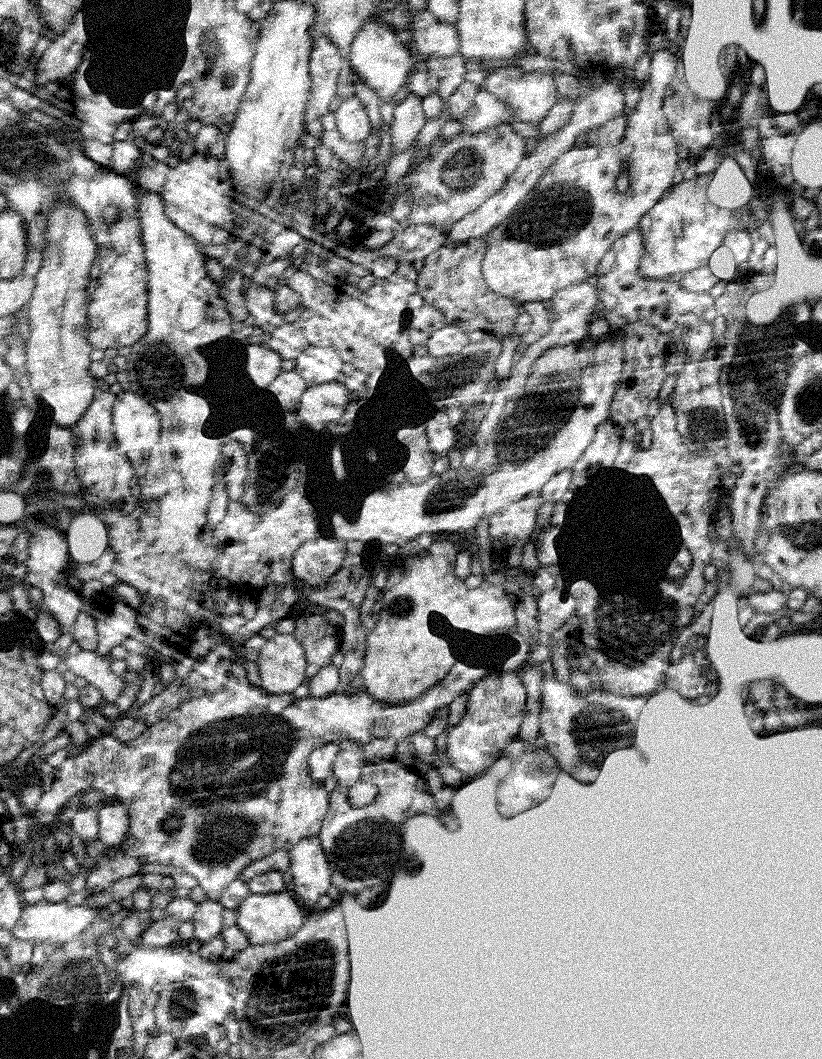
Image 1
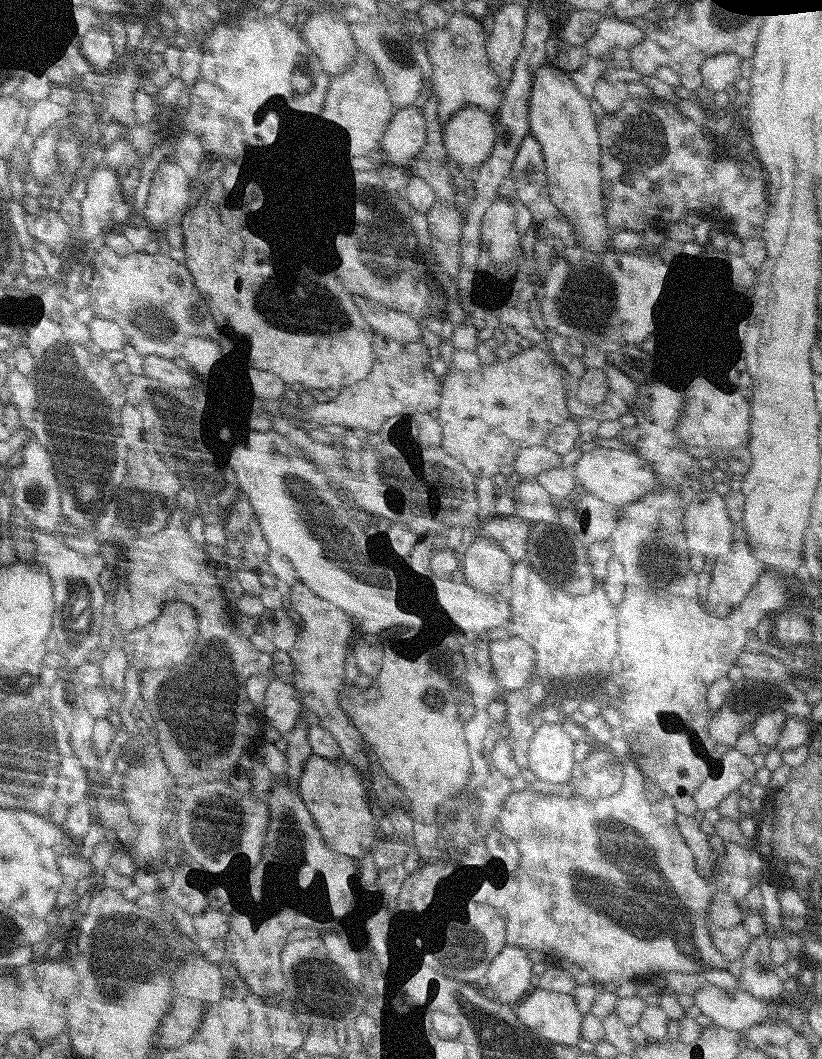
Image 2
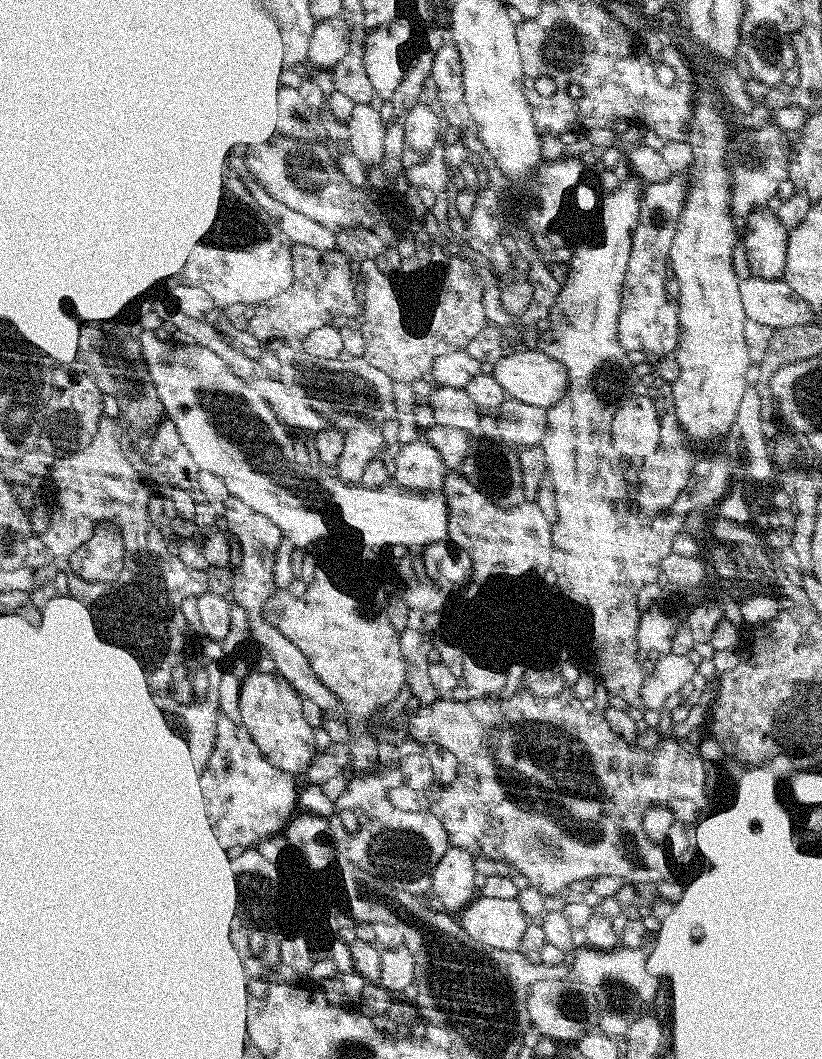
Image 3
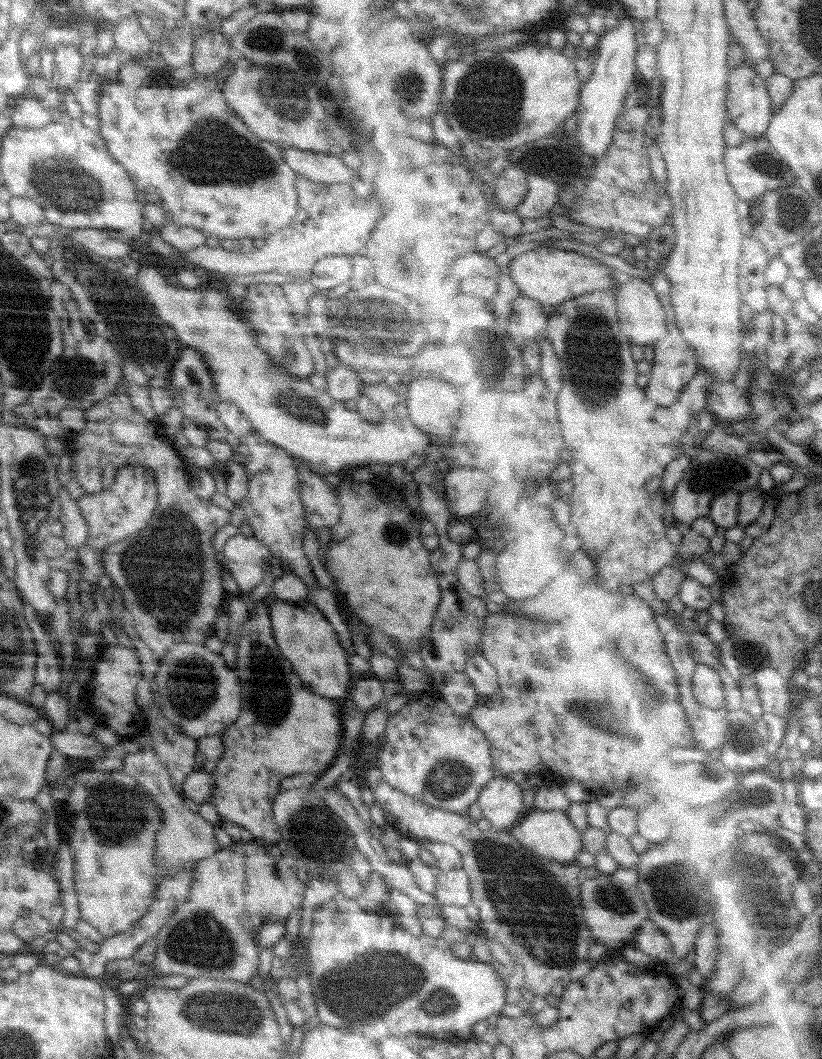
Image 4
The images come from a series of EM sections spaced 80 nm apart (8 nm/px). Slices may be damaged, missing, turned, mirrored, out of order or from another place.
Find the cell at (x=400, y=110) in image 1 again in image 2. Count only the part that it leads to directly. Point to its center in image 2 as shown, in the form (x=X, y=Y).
(x=445, y=222)

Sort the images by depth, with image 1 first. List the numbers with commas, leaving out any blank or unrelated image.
1, 3, 2, 4

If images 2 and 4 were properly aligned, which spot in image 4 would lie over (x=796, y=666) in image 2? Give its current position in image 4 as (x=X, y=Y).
(x=744, y=440)

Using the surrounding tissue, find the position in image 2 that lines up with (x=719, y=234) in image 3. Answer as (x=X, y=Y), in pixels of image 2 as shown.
(x=795, y=332)

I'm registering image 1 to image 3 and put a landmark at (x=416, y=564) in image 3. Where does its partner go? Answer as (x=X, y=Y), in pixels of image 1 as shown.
(x=352, y=561)

